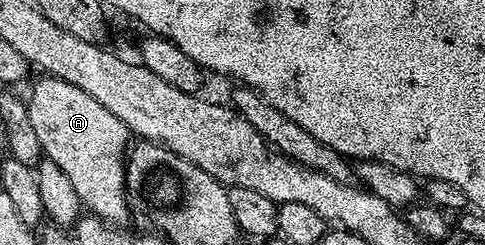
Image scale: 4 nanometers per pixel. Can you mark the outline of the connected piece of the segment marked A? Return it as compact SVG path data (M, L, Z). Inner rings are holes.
M50 77L39 78L43 79L36 81L35 88L32 89L31 95L26 96L26 101L29 121L33 125L33 133L37 133L37 141L41 141L44 156L68 175L80 204L90 214L104 219L106 223L123 225L123 222L129 219L125 182L125 156L129 150L127 127L121 121L117 121L117 117L113 117L113 113L109 113L105 105L100 105L95 98L89 97L85 89L77 89L77 85L69 85L69 81Z

